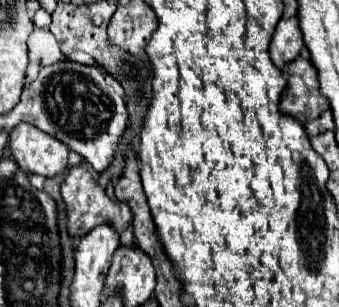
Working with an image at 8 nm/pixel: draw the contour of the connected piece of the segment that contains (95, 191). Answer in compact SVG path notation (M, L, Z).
M82 160L78 166L72 166L68 170L66 180L62 182L62 198L64 198L66 208L68 208L68 230L72 236L84 236L94 226L98 226L102 222L110 222L120 232L120 244L134 242L130 206L126 206L126 202L122 202L122 200L110 200L108 198L104 188L94 178L94 172L86 166L86 160Z

